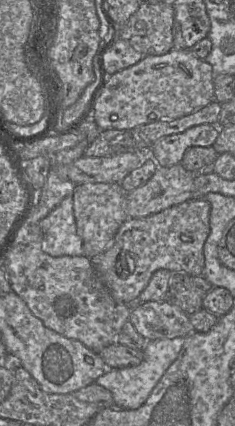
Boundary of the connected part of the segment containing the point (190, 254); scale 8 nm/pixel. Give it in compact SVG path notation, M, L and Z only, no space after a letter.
M193 198L143 218L128 218L118 229L108 248L91 258L95 270L115 300L128 303L139 297L157 270L200 276L205 265L204 245L210 234L211 206L203 198Z

